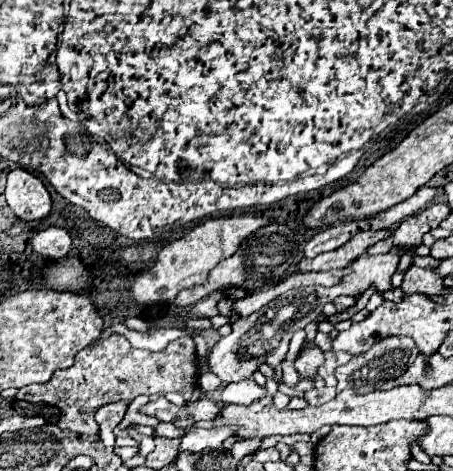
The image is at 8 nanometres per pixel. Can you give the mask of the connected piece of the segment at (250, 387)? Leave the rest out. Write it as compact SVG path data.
M252 378L240 380L240 382L230 382L222 390L222 402L224 404L252 404L254 400L264 396L264 388L260 388Z

